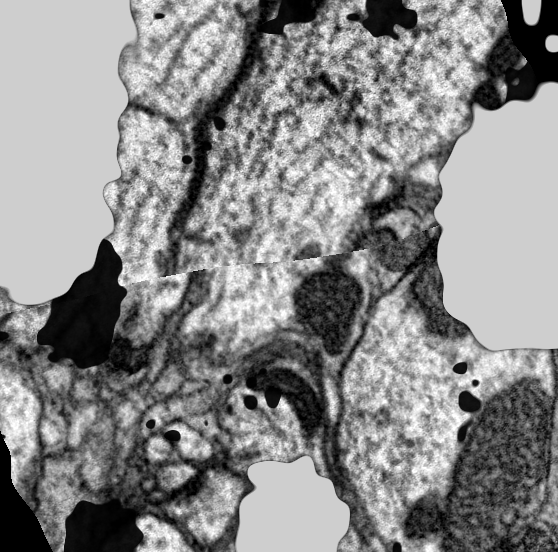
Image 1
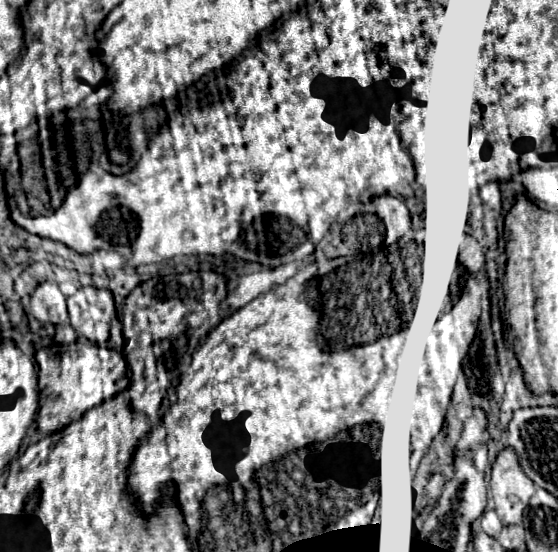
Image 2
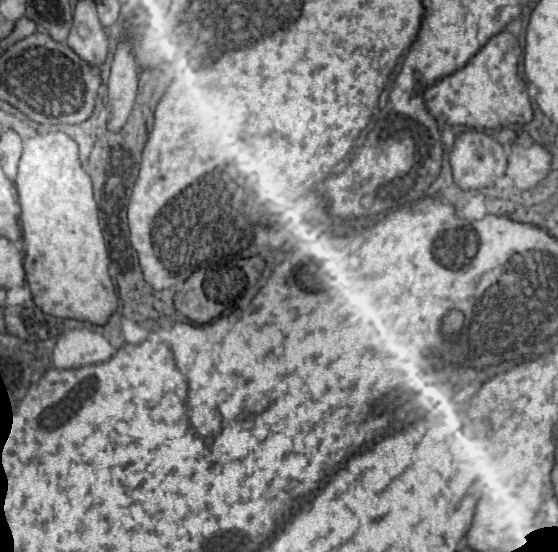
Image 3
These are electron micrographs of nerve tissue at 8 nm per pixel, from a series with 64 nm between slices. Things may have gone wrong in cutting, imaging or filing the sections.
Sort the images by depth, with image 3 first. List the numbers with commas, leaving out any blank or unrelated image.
3, 2, 1

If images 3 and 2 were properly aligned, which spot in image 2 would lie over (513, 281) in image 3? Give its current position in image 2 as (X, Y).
(53, 191)

